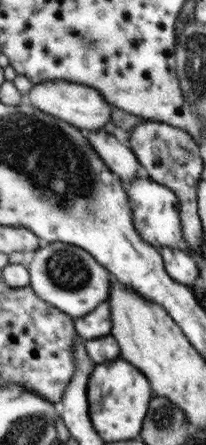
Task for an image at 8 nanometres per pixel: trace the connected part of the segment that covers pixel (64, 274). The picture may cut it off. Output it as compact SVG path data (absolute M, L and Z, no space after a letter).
M64 242L43 243L35 250L28 271L29 285L37 293L37 297L73 319L86 316L99 304L108 301L110 286L114 280L112 274L86 250Z

